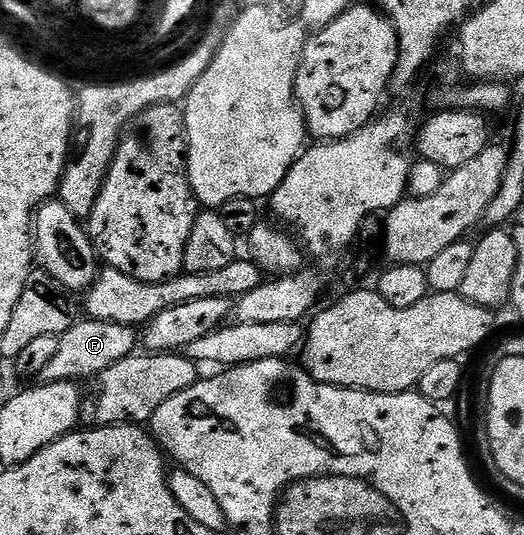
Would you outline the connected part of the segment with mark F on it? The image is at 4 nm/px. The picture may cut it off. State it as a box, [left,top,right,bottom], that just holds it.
[41,318,140,382]

